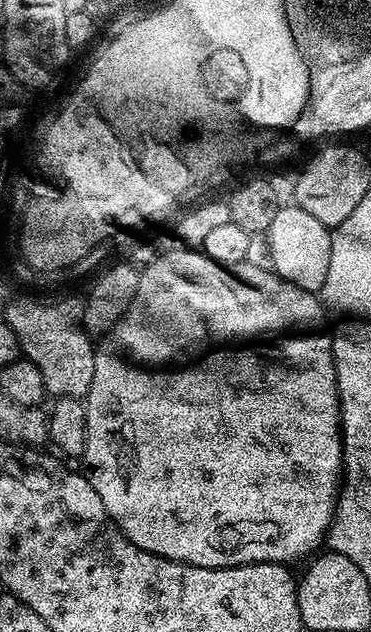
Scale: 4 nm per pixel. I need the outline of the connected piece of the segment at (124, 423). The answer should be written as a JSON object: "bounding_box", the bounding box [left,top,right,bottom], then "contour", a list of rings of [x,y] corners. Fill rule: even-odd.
{"bounding_box":[80,249,344,568],"contour":[[[177,249],[167,254],[159,253],[152,264],[140,273],[138,291],[126,309],[126,315],[101,339],[102,346],[100,342],[94,351],[92,388],[84,399],[86,451],[80,458],[86,461],[85,473],[92,488],[96,488],[96,496],[104,500],[104,508],[110,513],[110,518],[126,533],[126,539],[142,550],[200,568],[224,568],[257,562],[291,564],[305,554],[313,555],[321,542],[323,545],[330,523],[334,521],[334,508],[338,505],[344,481],[334,344],[329,333],[298,334],[324,318],[324,307],[315,291],[284,280],[273,269],[254,270],[245,278],[238,274],[242,272],[222,266],[201,249]]]}

